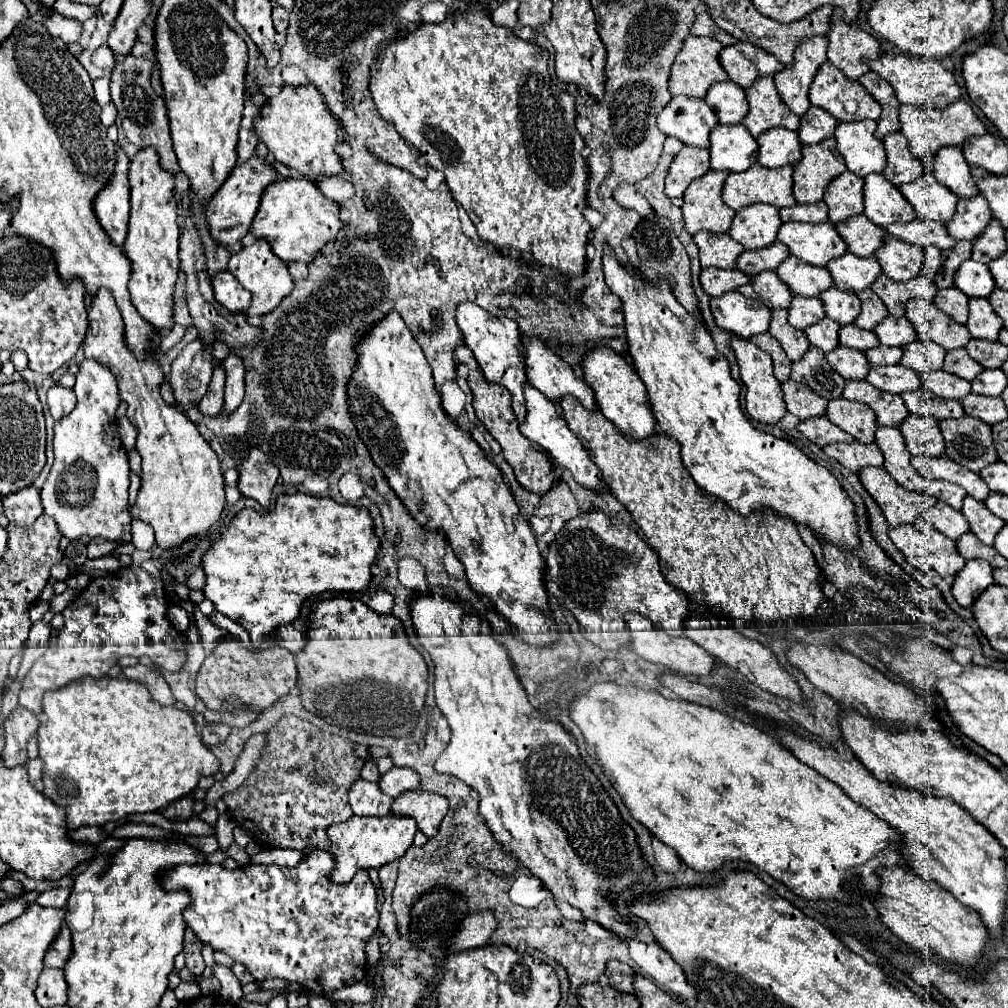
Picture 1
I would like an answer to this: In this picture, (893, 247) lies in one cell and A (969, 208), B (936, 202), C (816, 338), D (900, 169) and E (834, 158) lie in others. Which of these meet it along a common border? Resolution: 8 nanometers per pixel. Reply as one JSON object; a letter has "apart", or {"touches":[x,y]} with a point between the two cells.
{"A":"apart","B":"apart","C":"apart","D":"apart","E":"apart"}

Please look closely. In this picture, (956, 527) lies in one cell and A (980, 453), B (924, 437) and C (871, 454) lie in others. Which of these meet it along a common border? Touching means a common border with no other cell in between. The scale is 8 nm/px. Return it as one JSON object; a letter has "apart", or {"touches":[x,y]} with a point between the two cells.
{"A":"apart","B":"apart","C":"apart"}

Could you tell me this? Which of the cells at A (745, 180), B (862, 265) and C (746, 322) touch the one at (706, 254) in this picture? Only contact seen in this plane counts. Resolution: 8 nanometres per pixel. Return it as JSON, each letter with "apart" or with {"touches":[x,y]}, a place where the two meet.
{"A":"apart","B":"apart","C":"apart"}

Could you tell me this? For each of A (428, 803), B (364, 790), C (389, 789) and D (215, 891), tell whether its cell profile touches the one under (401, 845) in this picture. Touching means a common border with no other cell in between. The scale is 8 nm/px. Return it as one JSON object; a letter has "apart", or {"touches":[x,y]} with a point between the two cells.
{"A":{"touches":[406,816]},"B":{"touches":[370,816]},"C":"apart","D":{"touches":[331,870]}}

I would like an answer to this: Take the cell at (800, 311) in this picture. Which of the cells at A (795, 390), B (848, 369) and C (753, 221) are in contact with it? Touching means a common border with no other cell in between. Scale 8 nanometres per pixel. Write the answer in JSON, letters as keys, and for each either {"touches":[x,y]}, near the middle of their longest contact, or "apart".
{"A":"apart","B":"apart","C":"apart"}

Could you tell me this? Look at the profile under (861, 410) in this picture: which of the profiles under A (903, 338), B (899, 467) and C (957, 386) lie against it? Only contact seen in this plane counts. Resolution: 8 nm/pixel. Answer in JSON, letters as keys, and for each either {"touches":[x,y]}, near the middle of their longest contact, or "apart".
{"A":"apart","B":{"touches":[874,433]},"C":"apart"}

